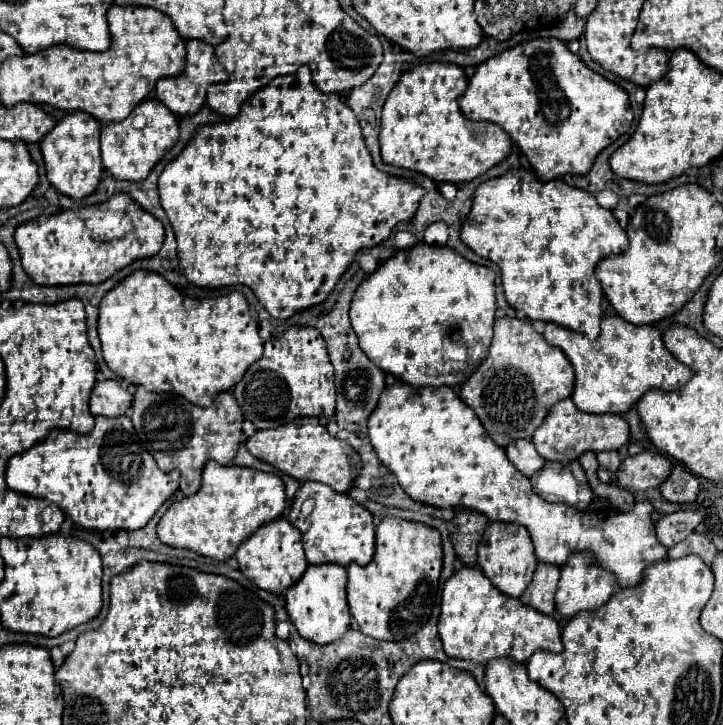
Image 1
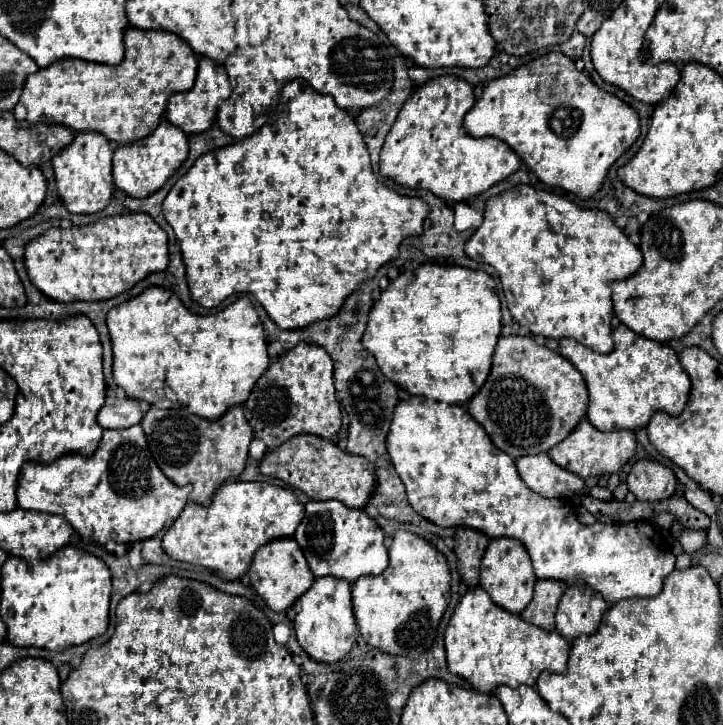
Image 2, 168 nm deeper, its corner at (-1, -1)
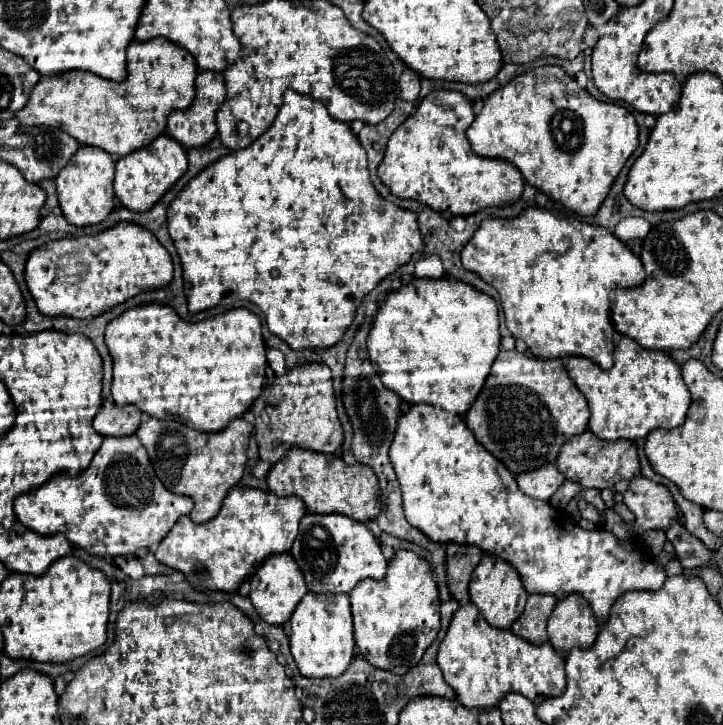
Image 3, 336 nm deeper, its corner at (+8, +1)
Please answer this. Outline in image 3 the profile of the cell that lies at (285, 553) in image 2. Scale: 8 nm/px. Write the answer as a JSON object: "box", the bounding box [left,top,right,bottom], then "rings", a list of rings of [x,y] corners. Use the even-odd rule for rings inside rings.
{"box":[249,554,307,624],"rings":[[[271,554],[271,558],[263,560],[251,576],[251,592],[249,598],[257,610],[257,614],[269,624],[283,624],[289,620],[291,612],[299,604],[299,600],[307,594],[307,584],[303,582],[303,572],[295,566],[291,554]]]}

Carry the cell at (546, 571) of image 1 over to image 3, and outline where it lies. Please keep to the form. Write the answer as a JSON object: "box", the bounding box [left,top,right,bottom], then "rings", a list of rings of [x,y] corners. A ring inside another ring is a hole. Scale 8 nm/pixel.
{"box":[511,594,557,644],"rings":[[[529,594],[527,606],[523,614],[513,622],[511,630],[533,644],[547,642],[547,618],[551,616],[555,604],[557,598],[551,598],[549,594]]]}

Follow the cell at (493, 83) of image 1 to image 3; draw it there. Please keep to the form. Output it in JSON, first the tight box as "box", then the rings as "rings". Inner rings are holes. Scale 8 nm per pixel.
{"box":[467,66,639,216],"rings":[[[539,66],[515,76],[515,80],[487,96],[481,112],[467,128],[467,138],[475,154],[513,162],[531,186],[543,190],[553,200],[559,200],[565,208],[577,214],[593,216],[605,200],[623,164],[639,144],[635,118],[633,114],[627,118],[627,114],[629,112],[623,106],[595,100],[587,90],[579,88],[575,78],[565,74],[561,66]]]}

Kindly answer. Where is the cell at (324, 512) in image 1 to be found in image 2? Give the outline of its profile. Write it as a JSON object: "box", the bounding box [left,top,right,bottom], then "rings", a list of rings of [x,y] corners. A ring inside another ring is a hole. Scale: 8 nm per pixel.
{"box":[294,500,388,584],"rings":[[[310,500],[306,516],[296,528],[294,540],[300,544],[310,570],[316,578],[334,576],[354,584],[360,576],[378,576],[388,568],[388,550],[384,546],[384,532],[364,510],[346,508],[336,500]]]}

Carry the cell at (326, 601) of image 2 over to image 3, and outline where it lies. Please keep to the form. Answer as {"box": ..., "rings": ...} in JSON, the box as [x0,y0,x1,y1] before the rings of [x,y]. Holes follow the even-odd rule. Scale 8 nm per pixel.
{"box":[291,592,355,678],"rings":[[[307,592],[291,614],[291,654],[299,666],[299,672],[309,678],[335,678],[343,674],[355,656],[353,620],[349,608],[349,596],[337,594],[311,594]]]}

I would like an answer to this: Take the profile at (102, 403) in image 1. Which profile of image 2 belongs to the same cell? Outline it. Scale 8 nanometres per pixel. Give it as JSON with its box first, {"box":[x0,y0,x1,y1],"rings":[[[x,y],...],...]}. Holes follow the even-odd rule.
{"box":[98,396,144,428],"rings":[[[108,396],[104,408],[98,412],[98,424],[102,428],[130,428],[134,424],[140,424],[144,418],[144,412],[140,408],[138,400],[126,398],[126,396]]]}

